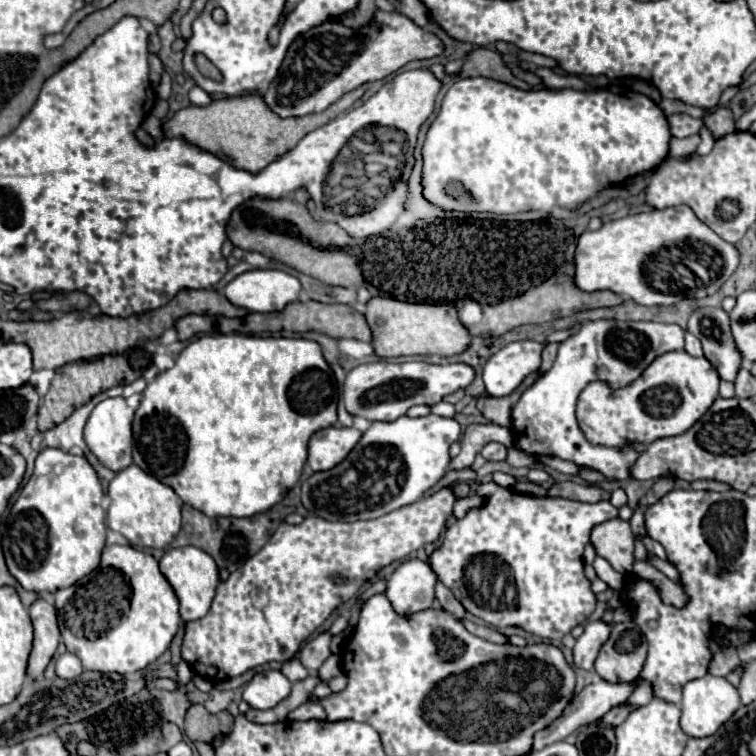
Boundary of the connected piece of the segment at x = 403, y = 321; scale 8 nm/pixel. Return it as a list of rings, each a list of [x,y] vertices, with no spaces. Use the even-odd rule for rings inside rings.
[[[370,298],[366,302],[366,322],[372,330],[372,346],[380,358],[396,356],[454,356],[468,348],[472,336],[460,324],[456,308],[450,304],[410,304],[392,298]]]

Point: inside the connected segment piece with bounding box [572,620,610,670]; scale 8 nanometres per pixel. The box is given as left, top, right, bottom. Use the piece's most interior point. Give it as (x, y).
(596, 633)

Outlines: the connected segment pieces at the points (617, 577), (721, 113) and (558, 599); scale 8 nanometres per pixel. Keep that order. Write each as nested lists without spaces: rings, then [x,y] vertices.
[[[596,556],[596,560],[594,560],[594,570],[596,570],[596,576],[600,578],[600,580],[604,580],[610,588],[614,588],[614,590],[620,590],[622,586],[624,586],[624,576],[622,574],[618,574],[604,558],[600,558],[600,556]]]
[[[720,108],[720,110],[716,110],[714,114],[704,116],[704,124],[706,124],[706,128],[712,132],[714,140],[718,140],[718,138],[722,138],[722,136],[726,136],[726,134],[736,132],[734,120],[732,120],[732,112],[730,112],[728,108]]]
[[[494,480],[478,484],[476,494],[482,496],[484,502],[446,528],[440,546],[428,558],[430,568],[436,572],[438,580],[452,590],[456,600],[476,618],[498,628],[518,626],[530,634],[560,640],[574,626],[582,624],[596,608],[596,596],[584,576],[582,552],[588,544],[590,530],[596,524],[616,518],[618,510],[604,500],[584,504],[566,498],[518,494],[512,488],[498,486]]]

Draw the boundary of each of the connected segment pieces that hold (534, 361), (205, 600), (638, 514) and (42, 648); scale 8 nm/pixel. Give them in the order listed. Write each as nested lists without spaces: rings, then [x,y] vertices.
[[[518,340],[500,348],[484,366],[482,378],[490,396],[508,396],[520,382],[540,368],[542,344],[534,340]]]
[[[196,546],[172,548],[162,556],[160,570],[162,570],[162,574],[166,576],[166,580],[170,582],[170,586],[174,588],[174,592],[176,592],[176,596],[180,600],[182,620],[190,622],[190,620],[202,618],[208,612],[208,608],[212,604],[212,598],[216,594],[216,586],[220,582],[218,566],[216,566],[214,558],[210,554],[206,554],[204,550],[196,548]]]
[[[640,506],[640,508],[636,508],[634,516],[630,518],[630,526],[632,526],[632,530],[634,530],[634,534],[636,534],[636,536],[646,532],[646,528],[644,528],[644,508],[642,508],[642,506]]]
[[[38,598],[30,606],[30,618],[34,624],[34,648],[28,660],[28,676],[38,678],[44,674],[48,662],[58,648],[60,630],[56,620],[56,608],[42,598]]]

